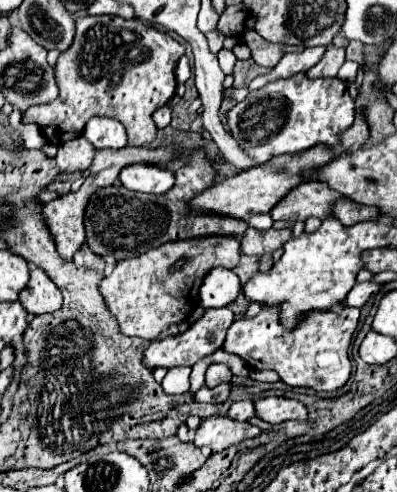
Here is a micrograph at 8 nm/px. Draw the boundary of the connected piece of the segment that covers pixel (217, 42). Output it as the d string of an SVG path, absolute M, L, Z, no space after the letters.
M213 30L213 32L205 34L205 36L207 36L207 42L209 42L211 52L213 52L213 54L217 54L217 52L223 48L223 40L225 40L225 36L223 36L219 30Z

